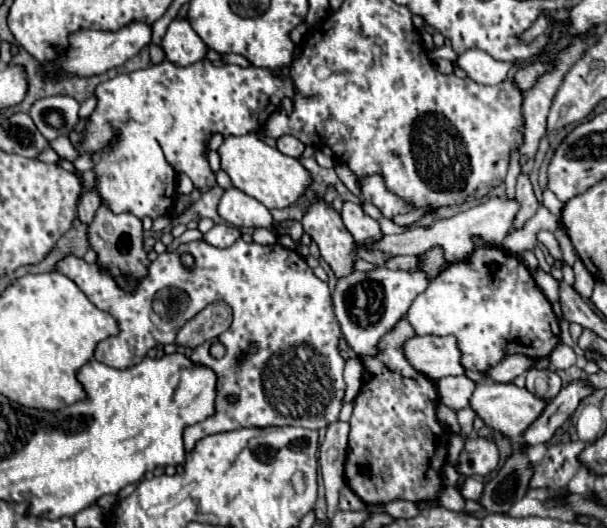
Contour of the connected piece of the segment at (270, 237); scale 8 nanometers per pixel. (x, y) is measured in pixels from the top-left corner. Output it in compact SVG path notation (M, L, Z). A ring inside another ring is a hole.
M257 228L257 230L253 232L253 240L255 240L257 244L275 244L275 242L277 242L277 236L275 236L275 232L269 230L269 228Z

